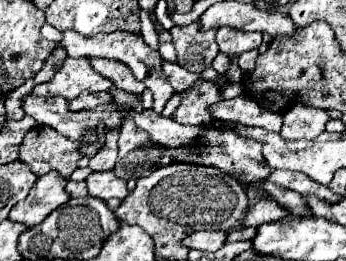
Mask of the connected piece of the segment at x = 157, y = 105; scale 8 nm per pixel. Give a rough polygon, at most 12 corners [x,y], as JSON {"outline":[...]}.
{"outline":[[130,30],[86,38],[64,32],[72,58],[110,58],[130,66],[162,112],[174,88],[158,50]]}

